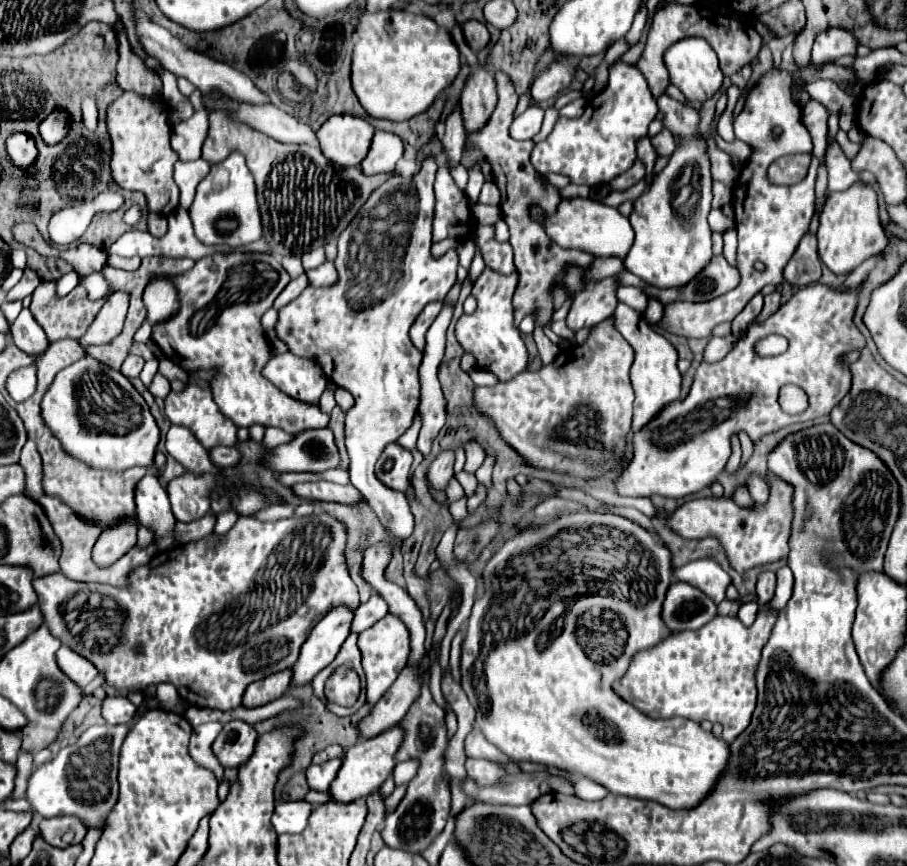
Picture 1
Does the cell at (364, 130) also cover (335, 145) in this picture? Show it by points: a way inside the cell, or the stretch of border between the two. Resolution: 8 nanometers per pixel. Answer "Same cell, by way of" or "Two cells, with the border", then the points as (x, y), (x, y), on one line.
Same cell, by way of (345, 127)

